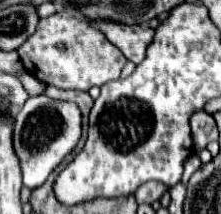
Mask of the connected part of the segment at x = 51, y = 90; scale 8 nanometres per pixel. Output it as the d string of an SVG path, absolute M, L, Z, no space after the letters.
M47 86L45 94L53 96L53 98L59 98L59 100L71 100L81 108L81 112L83 112L83 136L81 136L81 140L79 140L79 144L75 148L79 152L83 148L83 144L85 144L85 138L87 138L87 116L89 116L89 110L93 106L93 98L87 92L81 92L81 90L59 90L55 86Z

